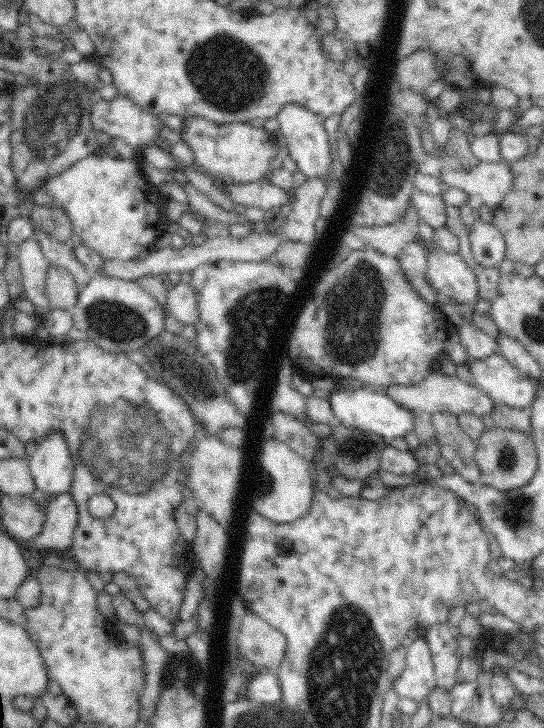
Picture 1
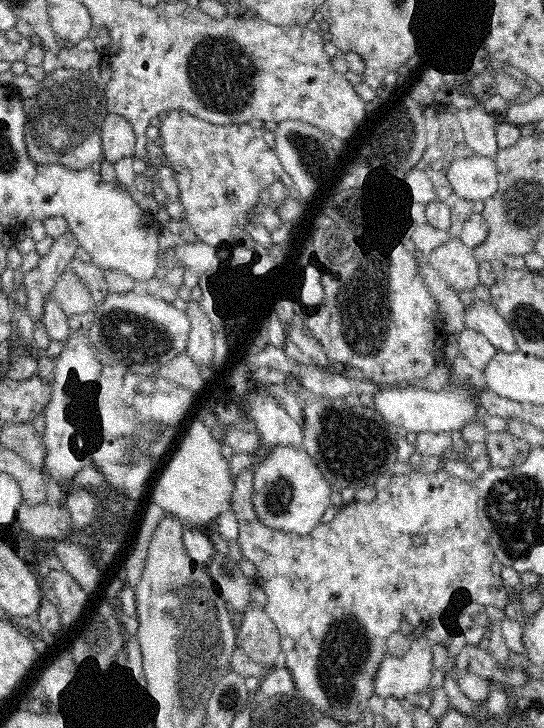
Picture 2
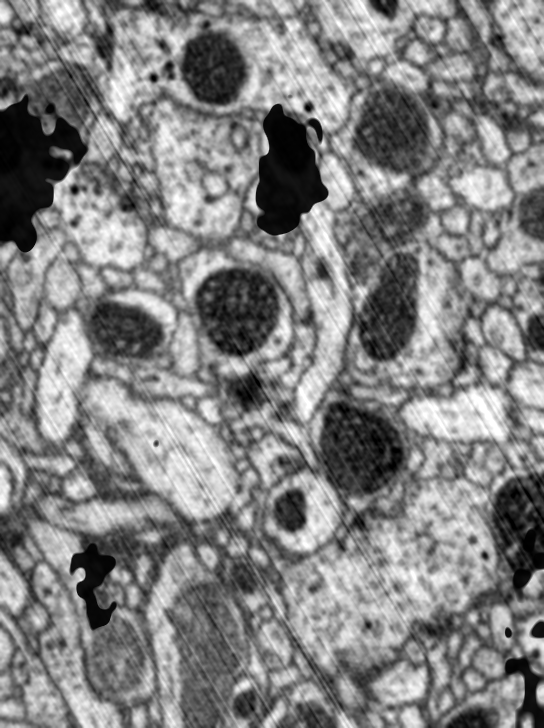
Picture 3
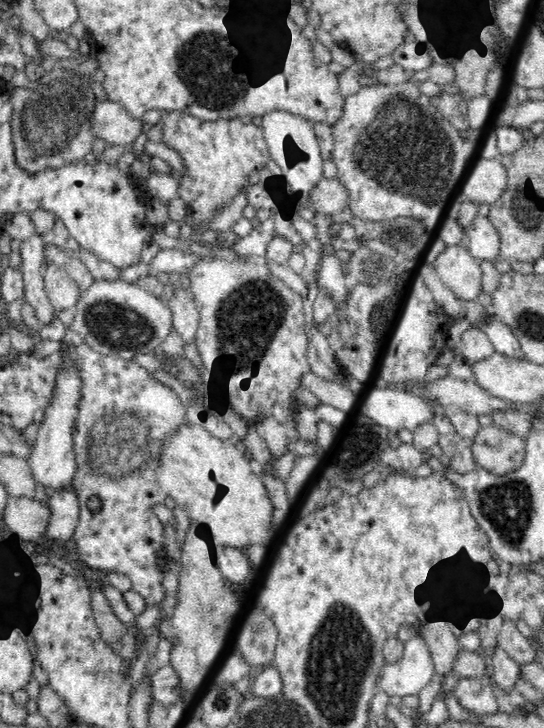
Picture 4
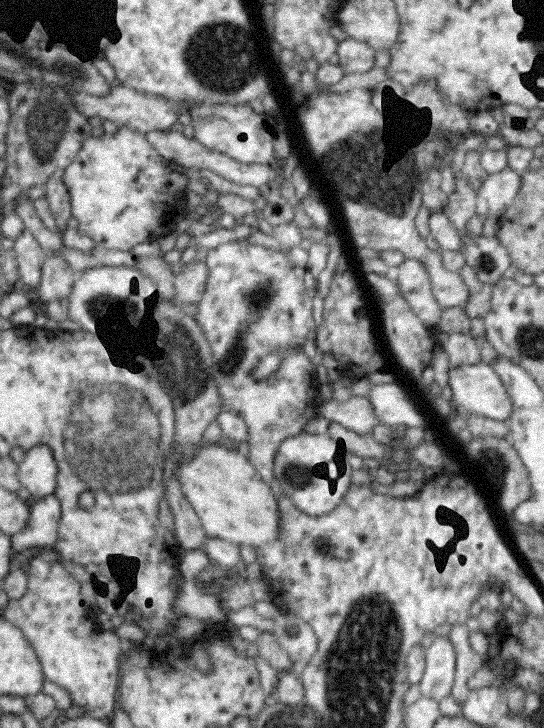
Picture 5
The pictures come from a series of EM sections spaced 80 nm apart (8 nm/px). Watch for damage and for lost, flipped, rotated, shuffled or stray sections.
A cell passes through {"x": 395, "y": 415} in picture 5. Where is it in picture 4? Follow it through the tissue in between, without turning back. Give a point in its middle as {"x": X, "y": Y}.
{"x": 394, "y": 408}

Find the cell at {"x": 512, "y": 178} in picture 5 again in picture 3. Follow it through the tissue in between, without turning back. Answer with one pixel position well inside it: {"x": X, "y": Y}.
{"x": 485, "y": 187}

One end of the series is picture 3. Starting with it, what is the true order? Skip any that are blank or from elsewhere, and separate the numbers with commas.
3, 2, 4, 1, 5

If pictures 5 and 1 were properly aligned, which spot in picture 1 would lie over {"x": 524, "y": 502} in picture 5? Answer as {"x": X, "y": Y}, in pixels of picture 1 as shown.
{"x": 538, "y": 488}

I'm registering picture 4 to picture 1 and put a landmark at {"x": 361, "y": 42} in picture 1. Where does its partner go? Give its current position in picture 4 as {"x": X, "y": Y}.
{"x": 339, "y": 39}

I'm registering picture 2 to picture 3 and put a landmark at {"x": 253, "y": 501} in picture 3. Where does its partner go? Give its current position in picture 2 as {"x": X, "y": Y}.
{"x": 239, "y": 492}

